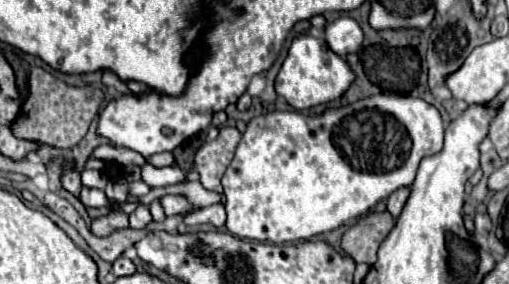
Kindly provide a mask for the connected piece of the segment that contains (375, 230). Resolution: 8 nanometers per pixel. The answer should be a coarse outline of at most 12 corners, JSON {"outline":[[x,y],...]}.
{"outline":[[388,211],[360,215],[340,247],[356,263],[374,265],[394,229]]}

